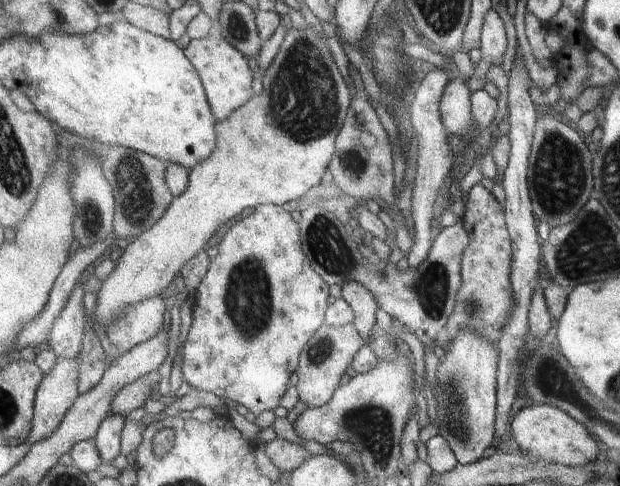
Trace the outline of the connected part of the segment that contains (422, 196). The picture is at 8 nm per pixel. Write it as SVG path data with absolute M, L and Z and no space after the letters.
M437 69L423 77L420 86L415 91L415 98L409 104L409 119L414 134L418 136L417 174L414 180L411 213L414 220L414 240L409 252L408 264L412 268L418 266L428 258L432 249L432 220L434 220L434 204L440 196L440 186L444 184L448 172L456 156L449 144L449 133L443 124L440 106L444 90L448 87L448 70Z

